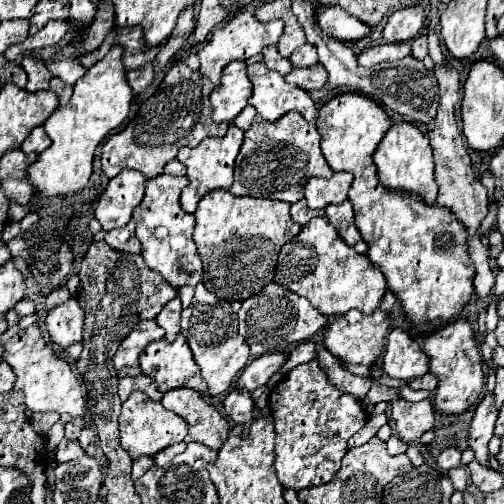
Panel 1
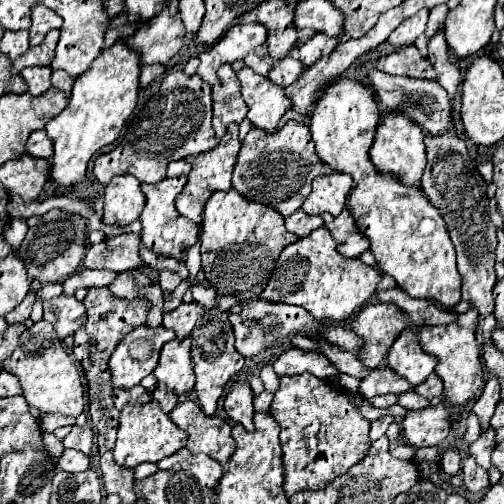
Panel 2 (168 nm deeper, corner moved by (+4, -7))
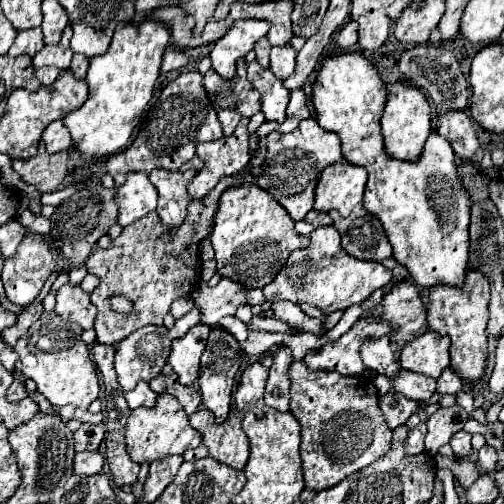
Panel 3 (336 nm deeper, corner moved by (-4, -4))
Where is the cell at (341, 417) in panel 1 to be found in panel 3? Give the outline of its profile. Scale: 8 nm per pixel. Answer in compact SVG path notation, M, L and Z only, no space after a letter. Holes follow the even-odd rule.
M294 361L290 365L290 413L300 421L302 425L302 469L304 469L304 481L308 489L322 491L338 485L348 475L360 471L362 467L374 463L380 459L392 443L392 431L388 429L388 423L384 421L384 415L378 407L378 389L372 385L372 379L366 377L340 377L340 373L320 373L308 369L302 361Z

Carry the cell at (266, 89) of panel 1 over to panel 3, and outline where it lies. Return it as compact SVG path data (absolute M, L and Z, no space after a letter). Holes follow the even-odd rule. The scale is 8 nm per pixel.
M258 61L248 65L248 81L262 95L262 111L266 119L282 123L286 119L286 107L290 99L290 93L284 89L282 81L276 79L270 69L262 69Z

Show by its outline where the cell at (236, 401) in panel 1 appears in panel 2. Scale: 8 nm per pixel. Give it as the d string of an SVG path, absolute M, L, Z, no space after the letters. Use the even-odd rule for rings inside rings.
M236 382L230 388L228 396L224 398L224 410L226 410L226 414L234 422L242 424L244 430L252 430L254 428L254 424L252 424L252 416L254 416L252 398L254 398L252 388L246 382Z

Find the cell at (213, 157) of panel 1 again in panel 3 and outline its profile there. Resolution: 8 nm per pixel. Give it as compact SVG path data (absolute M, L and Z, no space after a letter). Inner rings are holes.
M240 119L240 125L236 127L236 133L230 137L222 137L218 141L204 141L198 145L196 153L204 161L204 167L198 171L198 175L188 183L190 199L202 199L206 197L216 183L226 175L236 175L242 171L250 155L250 131L248 131L250 119Z

